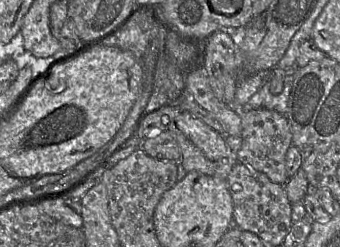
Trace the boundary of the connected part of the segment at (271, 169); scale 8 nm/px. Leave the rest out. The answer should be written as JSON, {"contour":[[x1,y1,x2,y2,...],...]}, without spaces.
{"contour":[[259,108,242,112,241,118,242,146,237,162,264,173,272,182,284,186,290,179,286,171,286,153,292,145,292,131,286,115]]}

